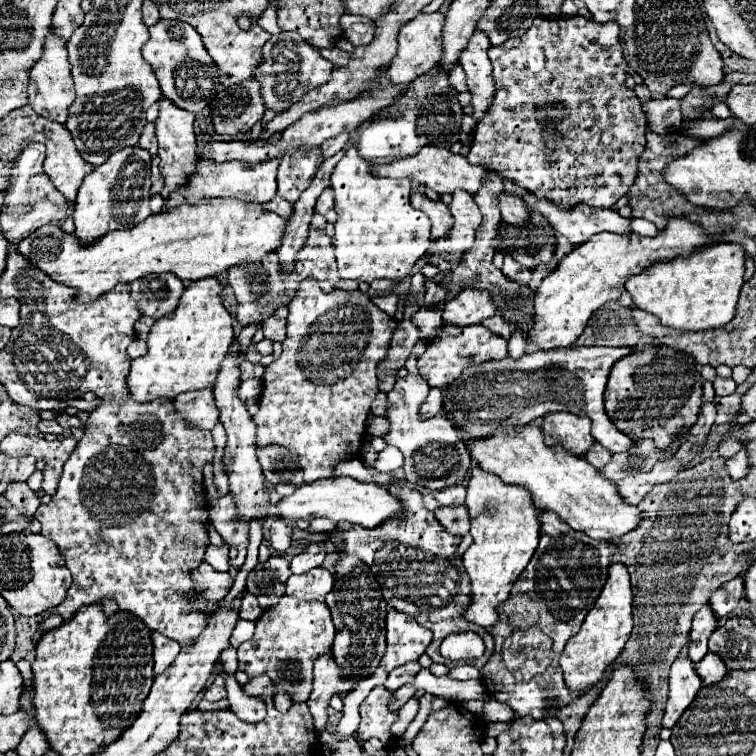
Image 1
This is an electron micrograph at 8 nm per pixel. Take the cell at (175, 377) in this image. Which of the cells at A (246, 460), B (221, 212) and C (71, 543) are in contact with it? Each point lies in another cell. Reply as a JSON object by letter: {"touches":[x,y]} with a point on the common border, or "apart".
{"A":{"touches":[221,364]},"B":{"touches":[202,279]},"C":{"touches":[150,400]}}

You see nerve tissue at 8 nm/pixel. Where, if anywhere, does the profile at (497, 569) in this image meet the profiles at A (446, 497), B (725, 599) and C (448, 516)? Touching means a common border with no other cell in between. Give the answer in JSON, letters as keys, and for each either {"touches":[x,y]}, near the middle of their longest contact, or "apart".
{"A":{"touches":[465,495]},"B":"apart","C":{"touches":[468,517]}}

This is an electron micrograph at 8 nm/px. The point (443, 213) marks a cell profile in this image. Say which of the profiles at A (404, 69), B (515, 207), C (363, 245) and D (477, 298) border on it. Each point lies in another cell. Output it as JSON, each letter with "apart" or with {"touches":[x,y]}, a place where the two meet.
{"A":"apart","B":"apart","C":{"touches":[423,213]},"D":"apart"}

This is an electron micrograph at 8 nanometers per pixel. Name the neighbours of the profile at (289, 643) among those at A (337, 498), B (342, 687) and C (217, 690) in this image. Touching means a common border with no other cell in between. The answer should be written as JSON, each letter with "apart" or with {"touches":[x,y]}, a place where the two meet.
{"A":"apart","B":{"touches":[314,663]},"C":"apart"}

